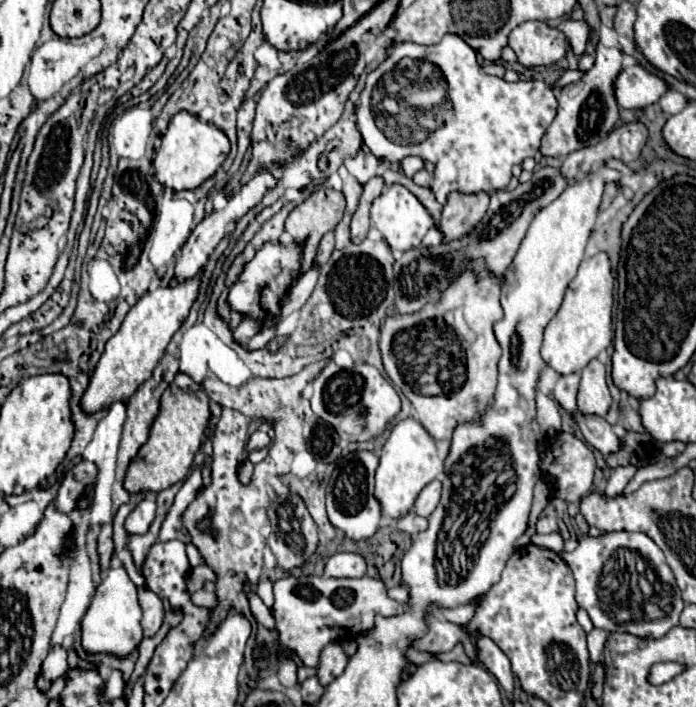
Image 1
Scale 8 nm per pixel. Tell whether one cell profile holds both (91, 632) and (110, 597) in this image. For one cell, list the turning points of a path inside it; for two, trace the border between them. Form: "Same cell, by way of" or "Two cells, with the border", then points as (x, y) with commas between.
Same cell, by way of (105, 615)

